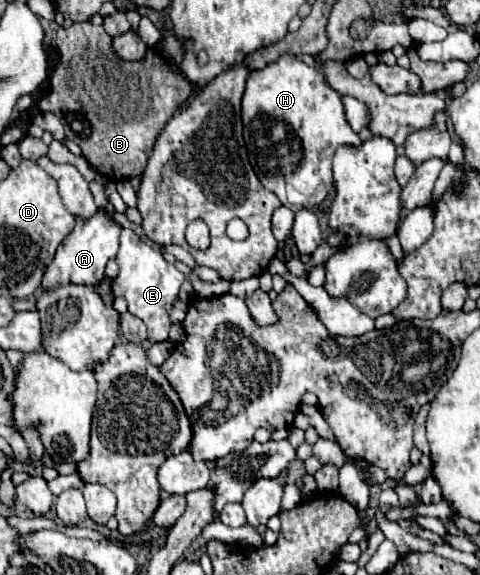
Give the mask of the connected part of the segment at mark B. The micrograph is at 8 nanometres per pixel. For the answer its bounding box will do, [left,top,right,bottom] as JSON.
[39,22,191,180]

